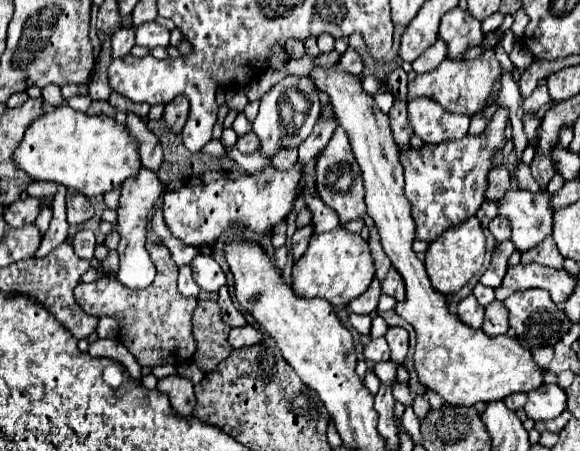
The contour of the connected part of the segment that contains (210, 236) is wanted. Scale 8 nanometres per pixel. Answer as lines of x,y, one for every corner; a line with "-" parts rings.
270,166
262,174
248,174
236,178
222,176
208,184
198,180
188,186
182,186
180,190
164,194
164,220
176,238
196,248
212,246
234,224
244,226
246,230
252,230
256,234
266,234
292,210
294,200
298,196
300,178
302,174
298,166
284,172

